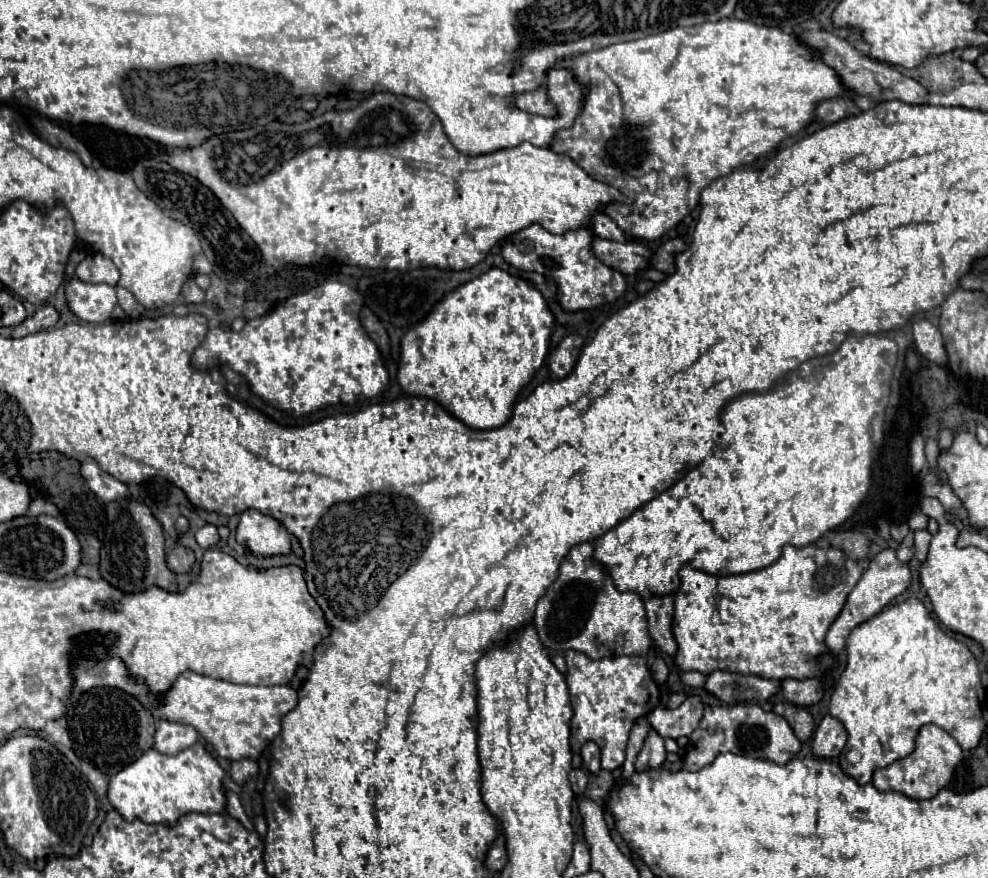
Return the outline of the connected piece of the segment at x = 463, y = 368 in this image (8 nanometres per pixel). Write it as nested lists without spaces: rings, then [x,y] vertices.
[[[491,269],[449,291],[433,305],[431,313],[423,321],[413,325],[401,337],[397,381],[405,393],[437,401],[447,413],[455,415],[471,429],[497,429],[509,421],[521,387],[527,385],[543,365],[553,329],[555,319],[547,309],[543,295],[535,287],[507,271]]]

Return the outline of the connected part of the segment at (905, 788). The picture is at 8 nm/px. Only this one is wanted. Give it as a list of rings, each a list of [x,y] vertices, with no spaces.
[[[937,725],[921,727],[915,743],[917,743],[917,747],[911,755],[891,763],[885,769],[875,771],[873,785],[879,791],[897,791],[909,799],[923,801],[923,799],[935,797],[943,787],[949,785],[949,781],[953,779],[955,767],[963,761],[963,751],[961,751],[959,743],[945,729],[941,729]]]

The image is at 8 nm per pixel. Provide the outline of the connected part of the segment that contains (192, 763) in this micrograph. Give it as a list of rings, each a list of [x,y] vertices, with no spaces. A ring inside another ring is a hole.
[[[195,743],[177,755],[163,755],[157,749],[149,749],[135,763],[111,777],[107,795],[109,803],[127,821],[141,819],[153,825],[175,827],[177,821],[189,813],[223,813],[227,805],[223,779],[223,767],[203,743]]]

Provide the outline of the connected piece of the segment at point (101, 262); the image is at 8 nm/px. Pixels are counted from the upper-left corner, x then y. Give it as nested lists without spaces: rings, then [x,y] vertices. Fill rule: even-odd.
[[[97,253],[97,255],[87,255],[77,265],[77,277],[85,283],[107,283],[115,287],[119,281],[119,271],[109,257]]]

